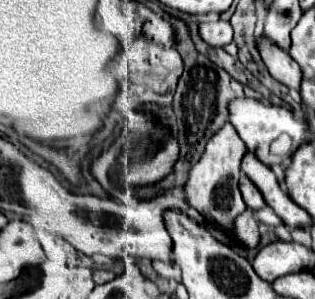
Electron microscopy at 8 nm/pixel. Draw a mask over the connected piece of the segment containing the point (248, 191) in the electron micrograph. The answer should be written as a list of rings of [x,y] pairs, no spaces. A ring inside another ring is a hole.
[[[243,175],[243,179],[239,181],[239,189],[241,189],[241,195],[243,195],[243,199],[245,199],[249,209],[257,211],[257,209],[263,209],[267,205],[263,195],[261,195],[261,191],[253,185],[253,181],[247,175]]]

